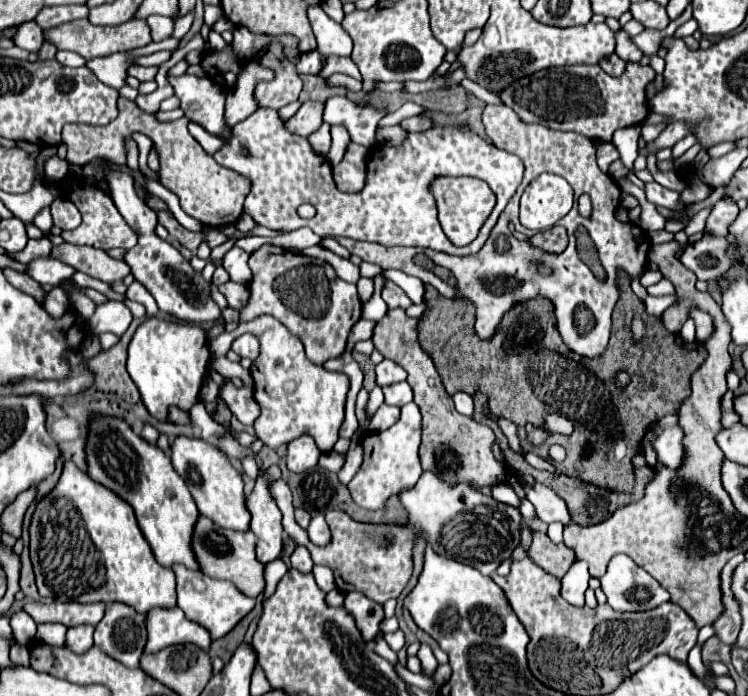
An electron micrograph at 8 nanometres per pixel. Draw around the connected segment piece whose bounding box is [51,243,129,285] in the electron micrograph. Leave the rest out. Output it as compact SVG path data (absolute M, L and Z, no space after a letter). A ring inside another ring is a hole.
M61 243L51 249L51 257L55 257L95 279L101 279L109 285L115 281L121 281L125 275L129 275L129 267L125 261L117 261L117 259L109 257L107 251L97 249L97 247Z

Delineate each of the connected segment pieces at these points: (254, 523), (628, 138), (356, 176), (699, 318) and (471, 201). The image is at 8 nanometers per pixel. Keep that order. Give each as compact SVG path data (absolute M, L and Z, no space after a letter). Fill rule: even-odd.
M277 465L259 473L253 493L247 497L247 509L251 513L251 531L257 535L257 559L269 563L279 557L283 549L283 525L281 511L271 495L271 485L281 479Z
M630 126L622 129L618 129L613 134L612 143L616 147L619 155L621 155L621 161L631 169L633 161L637 159L639 155L639 137L641 135L641 126Z
M349 143L343 159L339 165L333 167L333 179L339 191L345 193L359 193L365 183L365 155L367 147Z
M693 309L691 311L691 317L695 319L695 325L697 325L697 341L701 341L701 343L705 343L707 339L711 339L711 335L713 335L713 317L709 315L709 313L705 313L705 311L699 311L699 309Z
M435 177L429 185L429 191L435 197L437 211L439 211L439 221L445 231L445 235L455 243L455 245L469 245L487 217L491 215L495 207L495 193L483 183L481 179L471 179L471 177Z

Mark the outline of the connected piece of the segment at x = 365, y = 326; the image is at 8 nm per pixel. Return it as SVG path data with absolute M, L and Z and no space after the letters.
M359 319L359 323L355 323L355 327L351 329L351 335L349 335L349 341L347 341L347 351L351 351L351 345L355 345L357 341L371 339L371 335L373 335L373 327L375 327L375 321Z

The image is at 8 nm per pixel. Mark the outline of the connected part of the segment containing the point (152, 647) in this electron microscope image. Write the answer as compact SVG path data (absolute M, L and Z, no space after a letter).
M179 607L173 609L151 609L147 613L147 645L145 653L157 653L169 645L195 643L205 651L211 645L209 633L189 621Z

